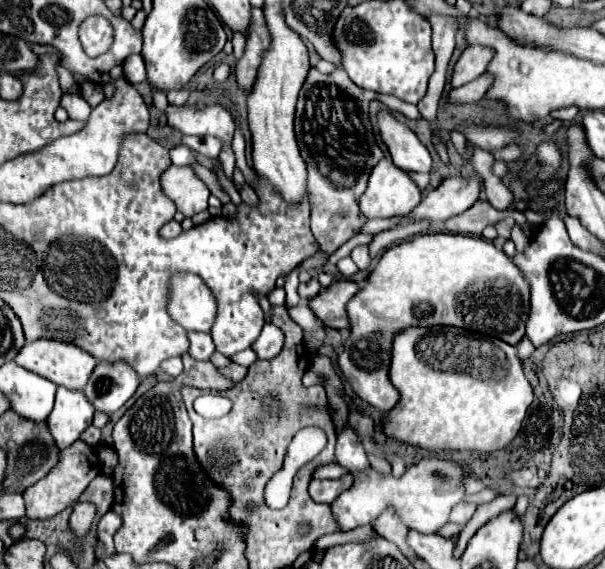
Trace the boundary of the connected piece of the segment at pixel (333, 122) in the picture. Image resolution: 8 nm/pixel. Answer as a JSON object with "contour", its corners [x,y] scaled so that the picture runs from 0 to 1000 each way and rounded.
{"contour":[[[514,120],[494,162],[488,236],[511,302],[507,330],[517,359],[514,404],[527,425],[527,439],[544,446],[587,415],[607,390],[590,355],[603,337],[613,299],[633,278],[610,214],[610,179],[617,172],[623,165],[587,151],[567,120],[547,130],[531,130]]]}

